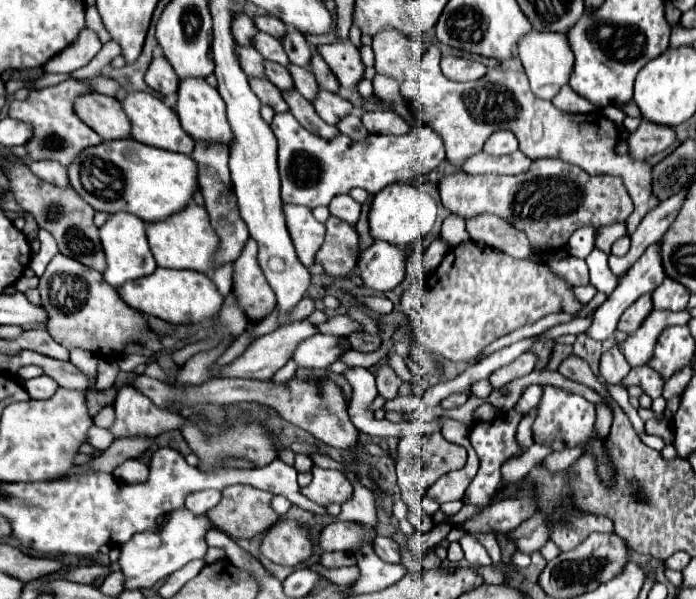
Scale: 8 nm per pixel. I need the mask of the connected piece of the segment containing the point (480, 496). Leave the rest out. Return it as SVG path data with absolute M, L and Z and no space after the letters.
M508 410L508 412L502 412L496 420L492 422L476 422L472 426L472 432L470 432L470 442L480 458L480 470L478 474L474 476L472 484L468 486L462 502L464 504L480 504L480 506L486 506L490 500L492 500L492 494L496 492L496 488L500 486L500 466L518 452L518 446L516 446L516 440L514 440L514 434L516 434L516 426L520 422L522 414L514 412L514 410Z

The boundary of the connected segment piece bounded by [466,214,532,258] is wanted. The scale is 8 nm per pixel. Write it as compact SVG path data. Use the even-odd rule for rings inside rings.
M480 214L476 218L468 218L466 230L472 240L500 248L514 258L526 258L532 254L530 242L524 236L524 232L516 230L510 222L504 222L502 218L496 218L492 214Z

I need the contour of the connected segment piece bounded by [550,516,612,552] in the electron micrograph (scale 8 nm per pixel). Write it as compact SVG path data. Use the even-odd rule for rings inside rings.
M584 516L584 518L568 518L568 522L558 524L552 530L550 540L556 542L556 546L562 552L568 552L576 548L580 542L584 542L592 532L602 532L610 534L612 532L612 522L608 518L600 516Z

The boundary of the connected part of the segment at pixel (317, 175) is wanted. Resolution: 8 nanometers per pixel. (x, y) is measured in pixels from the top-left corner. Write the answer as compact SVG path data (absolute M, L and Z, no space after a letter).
M290 112L276 114L270 126L278 138L282 200L310 210L328 206L334 196L348 194L352 188L364 188L368 194L376 194L392 182L404 182L420 174L426 176L444 160L444 144L428 126L416 126L402 136L374 134L362 144L352 142L344 134L332 140L310 134Z

